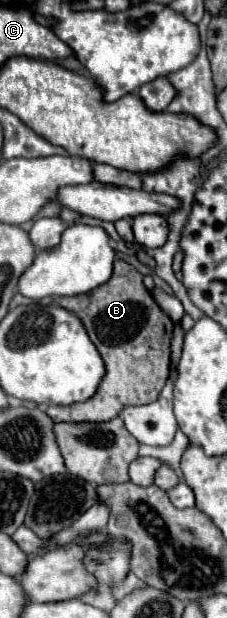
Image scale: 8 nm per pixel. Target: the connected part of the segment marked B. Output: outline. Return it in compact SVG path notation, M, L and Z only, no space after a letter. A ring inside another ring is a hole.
M115 260L111 278L91 294L61 298L59 306L77 314L93 344L99 348L107 374L99 384L93 400L71 406L49 406L47 412L55 422L109 422L127 406L149 404L159 398L169 376L169 344L173 336L171 318L159 308L143 284L143 276L125 260ZM161 312L161 332L159 332ZM149 336L149 338L143 338ZM143 348L143 354L139 352Z

